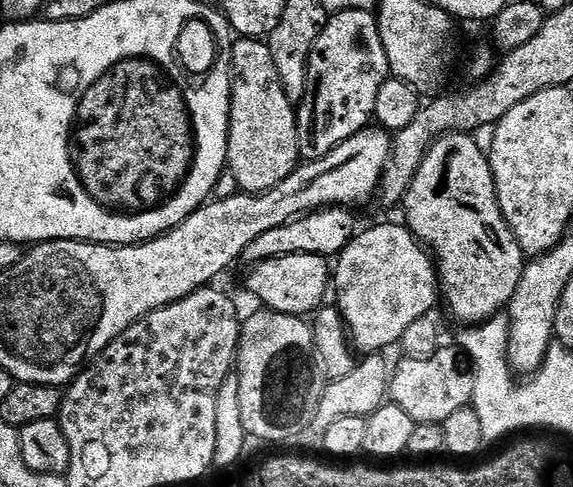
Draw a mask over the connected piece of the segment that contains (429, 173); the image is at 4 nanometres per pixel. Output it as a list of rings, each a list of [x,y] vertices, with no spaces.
[[[467,133],[441,134],[425,153],[401,205],[402,210],[405,209],[405,224],[413,236],[429,249],[436,263],[442,304],[445,303],[461,325],[481,324],[498,316],[514,297],[525,266],[524,253],[499,207],[488,154],[474,139]]]

